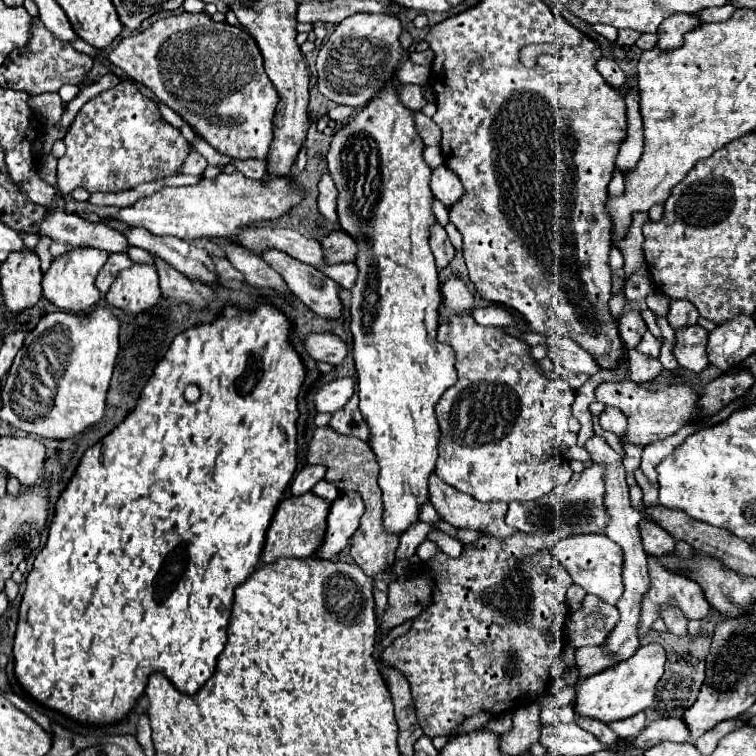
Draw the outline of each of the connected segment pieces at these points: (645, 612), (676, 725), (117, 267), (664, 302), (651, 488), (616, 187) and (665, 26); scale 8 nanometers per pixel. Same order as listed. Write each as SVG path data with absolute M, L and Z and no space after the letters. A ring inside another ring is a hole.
M649 557L649 577L651 587L643 595L641 603L641 627L639 627L641 637L645 637L651 623L659 619L659 607L663 603L679 607L689 621L707 617L711 607L705 601L703 591L701 587L697 587L697 583L693 583L683 575L667 571L665 567L661 567L657 557Z
M657 719L647 729L643 729L635 739L629 741L629 745L639 749L649 749L663 741L689 741L689 731L683 723L683 719Z
M111 253L109 255L109 259L107 259L107 263L101 267L101 271L99 271L99 275L97 275L97 289L105 295L107 291L109 291L109 287L111 287L111 283L115 281L115 277L123 271L123 269L127 269L127 267L131 267L133 265L133 261L127 257L127 253Z
M653 291L647 295L647 307L657 315L657 317L667 317L669 313L669 297L661 295L661 291Z
M641 469L635 471L635 479L637 479L637 483L639 483L641 491L643 491L643 503L647 503L647 505L657 505L657 503L659 503L659 499L657 499L659 485L657 485L655 481L647 481L647 479L643 477L643 471L641 471Z
M615 171L613 173L613 179L609 183L609 197L623 195L623 191L625 191L625 179L623 179L623 175L619 171Z
M675 13L675 15L671 15L671 17L667 17L663 23L661 23L661 27L659 27L659 31L657 31L657 35L659 35L659 39L657 39L657 47L659 49L677 49L677 47L681 47L681 43L683 43L683 35L687 33L687 31L691 31L693 27L697 27L701 21L697 19L697 17L693 17L693 15L683 15L683 13Z

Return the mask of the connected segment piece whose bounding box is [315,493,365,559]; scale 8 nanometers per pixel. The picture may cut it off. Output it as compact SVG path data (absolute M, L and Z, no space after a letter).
M357 493L339 495L329 509L325 539L323 539L321 547L317 549L315 557L333 559L335 555L339 555L347 547L349 537L357 531L363 511L365 511L365 507Z

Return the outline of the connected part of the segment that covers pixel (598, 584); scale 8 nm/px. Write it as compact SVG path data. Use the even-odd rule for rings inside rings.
M589 533L589 535L571 535L555 543L553 559L573 577L573 581L583 587L587 593L593 593L605 603L615 605L623 593L623 551L613 543L605 533Z

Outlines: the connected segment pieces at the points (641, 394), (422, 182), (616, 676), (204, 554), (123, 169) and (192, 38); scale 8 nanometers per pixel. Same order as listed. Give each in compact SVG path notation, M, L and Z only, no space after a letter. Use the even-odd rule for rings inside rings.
M607 381L595 389L595 397L604 405L617 407L625 413L625 417L629 419L629 427L625 429L625 435L621 439L625 439L627 443L633 443L633 445L641 445L641 447L655 443L657 439L665 439L667 435L673 435L683 425L691 423L693 415L699 411L699 407L697 407L699 395L693 393L693 389L689 389L685 385L643 387L633 381Z
M385 85L373 99L361 107L331 139L327 151L329 175L337 187L337 217L339 227L357 243L355 265L359 275L351 287L351 333L353 359L357 369L359 409L371 429L371 449L381 467L379 487L383 491L383 523L387 533L405 533L407 527L419 521L419 503L429 501L427 477L435 471L439 425L435 405L457 379L455 355L449 345L437 341L437 317L441 291L437 281L435 259L429 247L431 225L435 215L431 209L433 195L429 189L431 167L423 159L425 143L421 141L413 111L407 109L397 95L397 87Z
M651 643L651 645L639 647L635 655L629 657L625 663L617 663L615 667L609 667L601 673L595 673L577 681L575 713L579 717L611 723L611 721L633 717L639 711L645 711L647 707L651 707L655 699L655 685L663 675L663 667L665 667L665 651L661 645Z
M267 303L257 305L255 311L227 307L217 321L179 333L141 391L137 407L115 431L103 437L95 447L87 449L71 483L57 503L57 511L49 527L49 539L45 549L35 557L33 569L27 575L27 587L19 607L19 621L13 639L13 673L23 691L37 703L81 725L105 727L123 721L131 713L137 699L145 691L151 673L163 673L181 693L187 695L195 695L213 675L217 657L227 643L227 625L235 587L239 587L257 569L267 527L297 467L297 393L305 379L305 365L297 351L289 345L289 333L291 325L287 317ZM187 385L201 387L199 403L187 403L183 397Z
M119 83L117 87L103 91L101 95L87 101L83 109L77 113L63 141L67 145L67 151L57 165L57 183L63 195L71 193L77 187L87 189L89 193L97 193L97 191L113 193L113 191L133 189L139 183L165 179L173 175L175 169L181 167L183 159L189 155L189 143L181 135L181 131L169 125L161 117L159 107L131 83Z
M181 13L155 21L143 33L125 37L117 49L107 53L107 58L149 87L161 103L179 113L211 147L235 159L267 157L273 141L271 119L279 95L269 77L265 77L261 51L247 31L229 23L213 23L209 15ZM197 31L205 37L213 35L207 55L203 55L203 47L199 49Z

